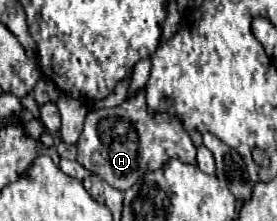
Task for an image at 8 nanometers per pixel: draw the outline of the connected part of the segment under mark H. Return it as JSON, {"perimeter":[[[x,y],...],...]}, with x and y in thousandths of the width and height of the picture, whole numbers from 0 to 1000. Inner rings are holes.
{"perimeter":[[[495,412],[422,484],[321,502],[307,584],[278,638],[278,729],[430,864],[458,864],[502,801],[574,765],[617,710],[639,710],[661,738],[704,738],[704,683],[711,674],[646,529],[617,511],[545,520],[531,502],[523,412]]]}

